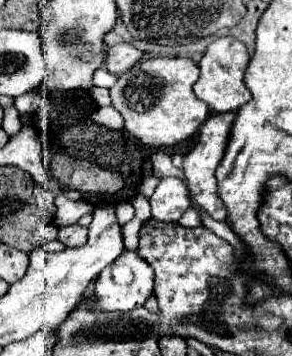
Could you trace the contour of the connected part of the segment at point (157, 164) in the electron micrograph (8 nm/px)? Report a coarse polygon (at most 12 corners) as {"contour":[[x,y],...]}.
{"contour":[[163,153],[153,155],[155,175],[183,175],[171,165],[171,157]]}

